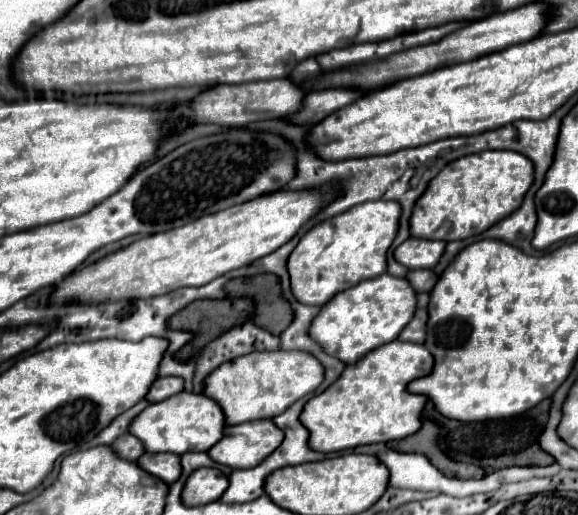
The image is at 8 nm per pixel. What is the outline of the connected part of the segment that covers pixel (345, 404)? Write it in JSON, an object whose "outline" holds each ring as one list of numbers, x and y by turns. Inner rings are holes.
{"outline":[[406,341,386,343,386,347,380,347,378,351,364,355,364,359,360,359,354,365,348,365,346,371,340,375,340,379,332,383,324,393,312,397,302,411,302,423,310,427,310,447,322,453,330,453,330,451,354,449,358,445,368,445,368,443,406,439,414,435,422,427,420,419,428,397,410,393,408,383,428,375,432,367,434,367,434,357,424,345,406,343]]}

